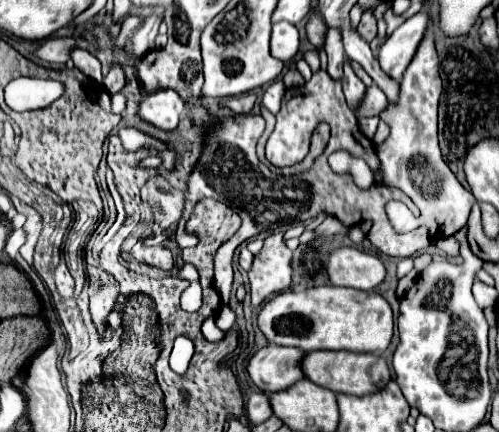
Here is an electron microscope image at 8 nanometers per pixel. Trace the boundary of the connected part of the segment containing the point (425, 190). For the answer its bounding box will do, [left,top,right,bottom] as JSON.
[329,21,477,239]

